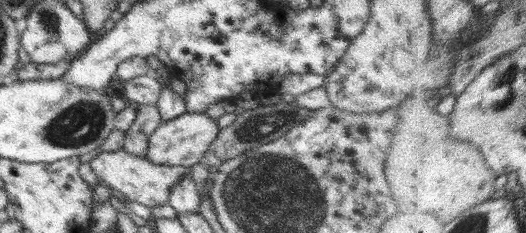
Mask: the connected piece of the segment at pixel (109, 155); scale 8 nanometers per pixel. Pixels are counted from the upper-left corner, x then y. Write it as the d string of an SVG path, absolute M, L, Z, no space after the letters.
M123 149L118 151L100 151L95 158L89 161L93 172L107 186L111 186L116 195L121 196L129 202L137 202L149 209L152 206L161 206L170 199L171 187L181 178L191 172L191 167L171 166L155 164L142 156L135 156L125 152Z

